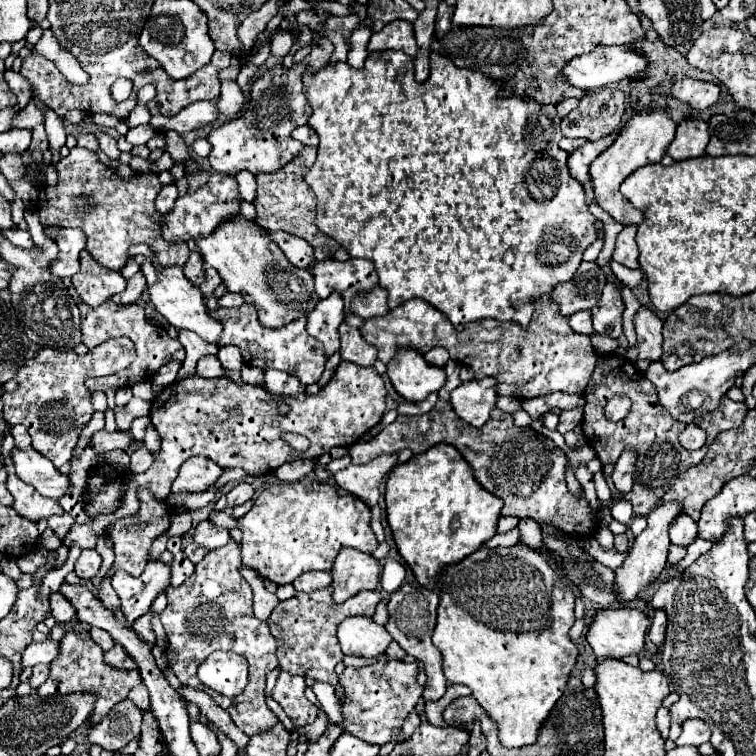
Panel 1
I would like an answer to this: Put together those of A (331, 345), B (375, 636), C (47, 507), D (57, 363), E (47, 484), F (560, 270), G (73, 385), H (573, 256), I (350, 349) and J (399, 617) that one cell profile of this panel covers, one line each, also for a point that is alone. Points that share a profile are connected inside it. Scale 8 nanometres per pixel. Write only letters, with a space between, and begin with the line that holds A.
A
B
C
D G
E
F H
I
J

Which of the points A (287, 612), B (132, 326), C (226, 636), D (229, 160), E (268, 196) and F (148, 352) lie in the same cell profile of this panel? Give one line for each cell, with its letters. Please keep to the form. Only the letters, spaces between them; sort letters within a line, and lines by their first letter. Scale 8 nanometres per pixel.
A
B F
C
D
E

